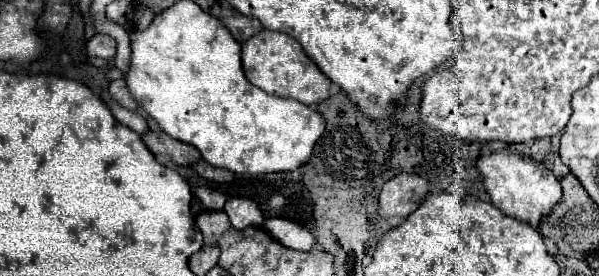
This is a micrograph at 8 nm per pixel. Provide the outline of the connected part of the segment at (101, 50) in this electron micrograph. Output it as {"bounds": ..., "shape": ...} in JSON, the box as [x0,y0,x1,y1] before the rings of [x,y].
{"bounds":[86,35,116,59],"shape":[[[94,35],[88,45],[86,51],[90,57],[102,57],[102,59],[114,59],[116,55],[116,41],[108,35]]]}

